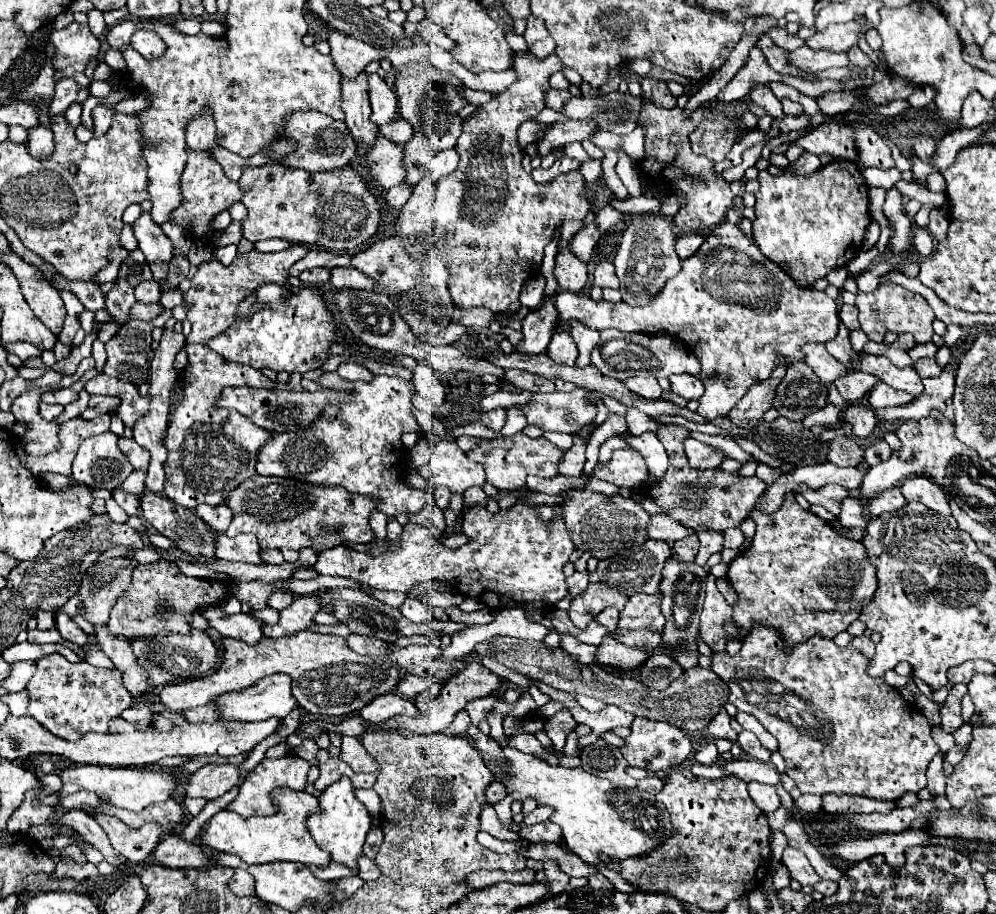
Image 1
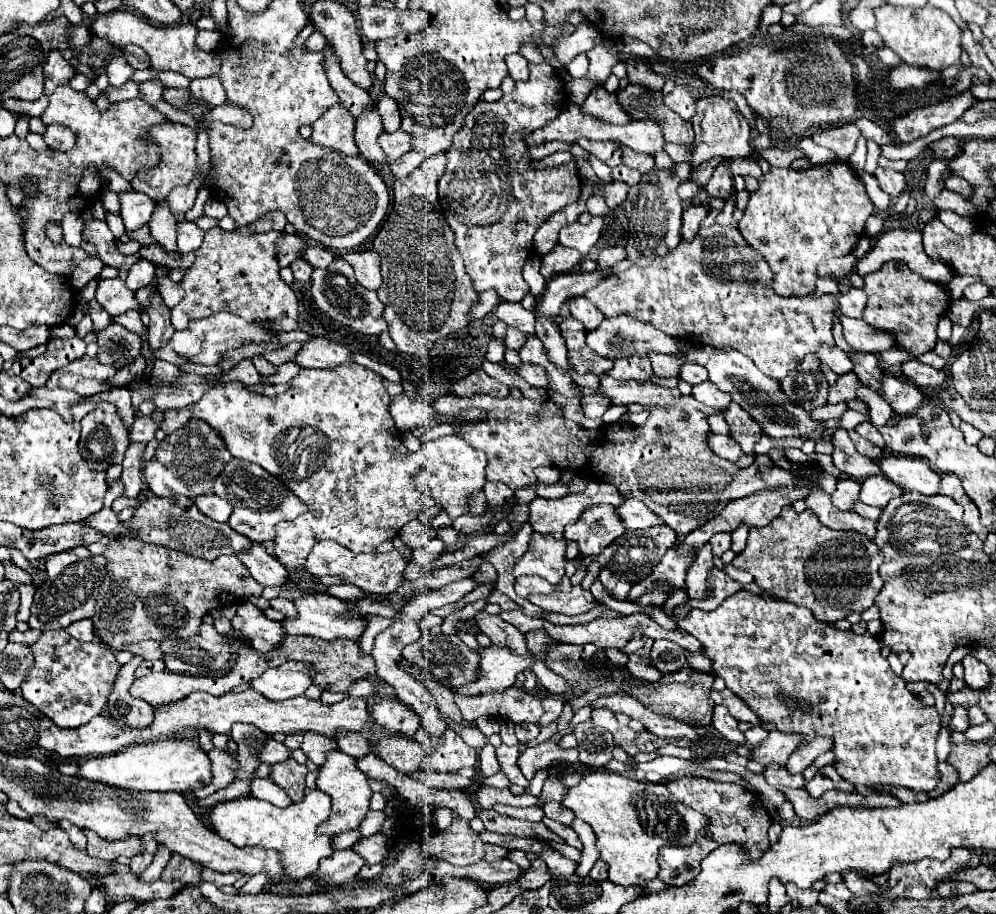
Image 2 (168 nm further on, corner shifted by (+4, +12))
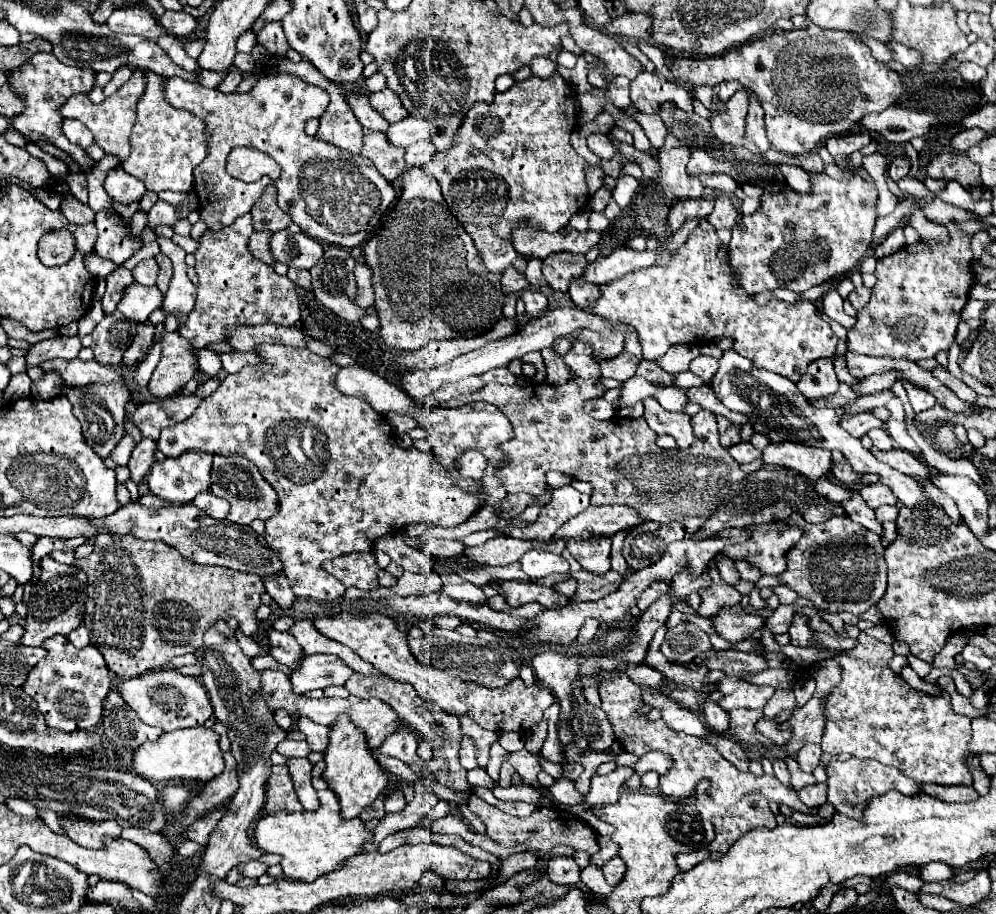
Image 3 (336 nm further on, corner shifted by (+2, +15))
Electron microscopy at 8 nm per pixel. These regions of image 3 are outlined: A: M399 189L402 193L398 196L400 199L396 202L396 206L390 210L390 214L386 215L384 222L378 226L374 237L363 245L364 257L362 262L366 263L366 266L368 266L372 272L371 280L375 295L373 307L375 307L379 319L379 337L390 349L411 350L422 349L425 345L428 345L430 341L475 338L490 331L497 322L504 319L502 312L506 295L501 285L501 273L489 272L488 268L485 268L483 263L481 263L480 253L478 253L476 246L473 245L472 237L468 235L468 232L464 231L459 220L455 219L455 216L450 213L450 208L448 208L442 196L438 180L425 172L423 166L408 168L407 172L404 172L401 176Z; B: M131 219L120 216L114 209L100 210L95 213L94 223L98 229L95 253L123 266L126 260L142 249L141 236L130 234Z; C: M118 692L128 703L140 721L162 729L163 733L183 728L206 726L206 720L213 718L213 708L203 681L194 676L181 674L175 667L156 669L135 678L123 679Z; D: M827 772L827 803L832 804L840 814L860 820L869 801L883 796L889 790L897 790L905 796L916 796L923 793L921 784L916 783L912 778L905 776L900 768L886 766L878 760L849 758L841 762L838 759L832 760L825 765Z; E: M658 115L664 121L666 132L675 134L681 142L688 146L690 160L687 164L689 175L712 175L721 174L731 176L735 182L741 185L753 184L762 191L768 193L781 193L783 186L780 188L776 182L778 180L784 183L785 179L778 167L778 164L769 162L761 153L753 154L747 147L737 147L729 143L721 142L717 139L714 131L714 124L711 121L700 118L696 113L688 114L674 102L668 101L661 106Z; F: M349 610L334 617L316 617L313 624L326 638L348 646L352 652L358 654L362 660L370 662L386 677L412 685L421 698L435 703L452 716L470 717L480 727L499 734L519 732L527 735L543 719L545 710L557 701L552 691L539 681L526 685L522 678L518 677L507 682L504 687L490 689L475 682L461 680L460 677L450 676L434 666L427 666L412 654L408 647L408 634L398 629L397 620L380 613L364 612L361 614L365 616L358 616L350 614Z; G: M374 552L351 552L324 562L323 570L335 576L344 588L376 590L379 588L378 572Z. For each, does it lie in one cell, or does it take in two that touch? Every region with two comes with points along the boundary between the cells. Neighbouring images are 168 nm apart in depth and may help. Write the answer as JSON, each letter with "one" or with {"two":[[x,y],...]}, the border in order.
{"A":"one","B":"one","C":"one","D":"one","E":"one","F":"one","G":"one"}

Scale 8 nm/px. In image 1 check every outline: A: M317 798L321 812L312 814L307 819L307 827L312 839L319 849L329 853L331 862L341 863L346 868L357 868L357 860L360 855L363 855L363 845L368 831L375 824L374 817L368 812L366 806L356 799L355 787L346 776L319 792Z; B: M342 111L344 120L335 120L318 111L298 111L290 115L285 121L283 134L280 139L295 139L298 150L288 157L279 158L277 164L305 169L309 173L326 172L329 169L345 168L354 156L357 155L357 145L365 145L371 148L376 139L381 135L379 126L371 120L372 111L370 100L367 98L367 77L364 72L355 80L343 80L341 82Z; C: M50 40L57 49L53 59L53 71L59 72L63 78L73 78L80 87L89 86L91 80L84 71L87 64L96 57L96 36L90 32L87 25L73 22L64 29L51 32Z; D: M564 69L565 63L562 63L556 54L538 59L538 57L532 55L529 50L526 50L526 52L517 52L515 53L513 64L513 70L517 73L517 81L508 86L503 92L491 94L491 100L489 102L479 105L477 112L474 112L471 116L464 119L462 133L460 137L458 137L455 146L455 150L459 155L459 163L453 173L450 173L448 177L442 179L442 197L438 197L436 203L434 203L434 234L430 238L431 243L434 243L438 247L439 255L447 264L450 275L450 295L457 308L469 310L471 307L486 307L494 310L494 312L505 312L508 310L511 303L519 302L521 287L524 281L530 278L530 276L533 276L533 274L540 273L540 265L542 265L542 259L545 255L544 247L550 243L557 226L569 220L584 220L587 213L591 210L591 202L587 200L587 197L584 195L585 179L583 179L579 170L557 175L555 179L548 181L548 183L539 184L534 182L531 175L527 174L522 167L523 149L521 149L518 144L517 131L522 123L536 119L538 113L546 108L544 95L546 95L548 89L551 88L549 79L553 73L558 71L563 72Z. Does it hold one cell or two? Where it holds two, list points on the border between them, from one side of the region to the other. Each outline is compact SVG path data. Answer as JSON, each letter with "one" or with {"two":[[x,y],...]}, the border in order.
{"A":"one","B":{"two":[[343,120],[349,132],[357,144]]},"C":"one","D":"one"}

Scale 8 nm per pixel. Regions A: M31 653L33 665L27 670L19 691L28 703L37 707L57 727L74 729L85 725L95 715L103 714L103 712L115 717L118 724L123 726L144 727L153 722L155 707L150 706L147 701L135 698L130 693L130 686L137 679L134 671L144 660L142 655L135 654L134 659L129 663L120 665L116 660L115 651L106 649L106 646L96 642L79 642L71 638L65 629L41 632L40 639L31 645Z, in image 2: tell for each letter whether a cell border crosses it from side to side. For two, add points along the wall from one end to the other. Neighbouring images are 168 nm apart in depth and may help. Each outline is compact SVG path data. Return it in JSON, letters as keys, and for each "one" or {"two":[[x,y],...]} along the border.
{"A":{"two":[[123,666],[115,676],[113,687],[106,699],[107,711]]}}

